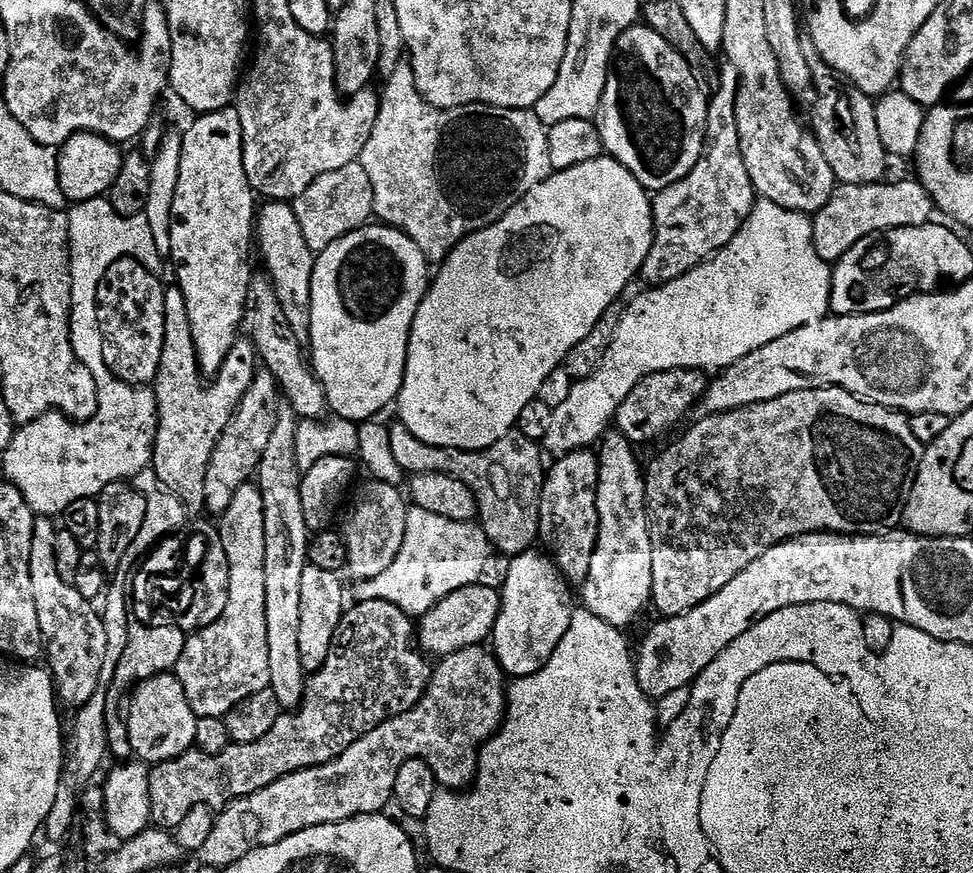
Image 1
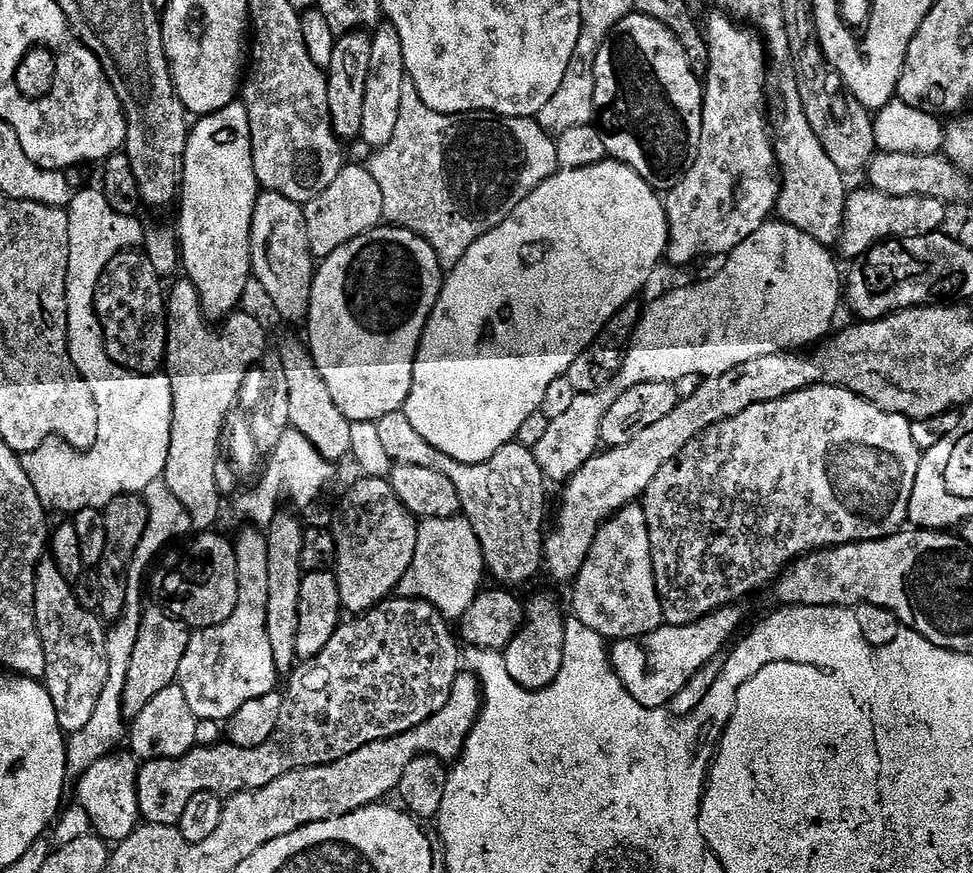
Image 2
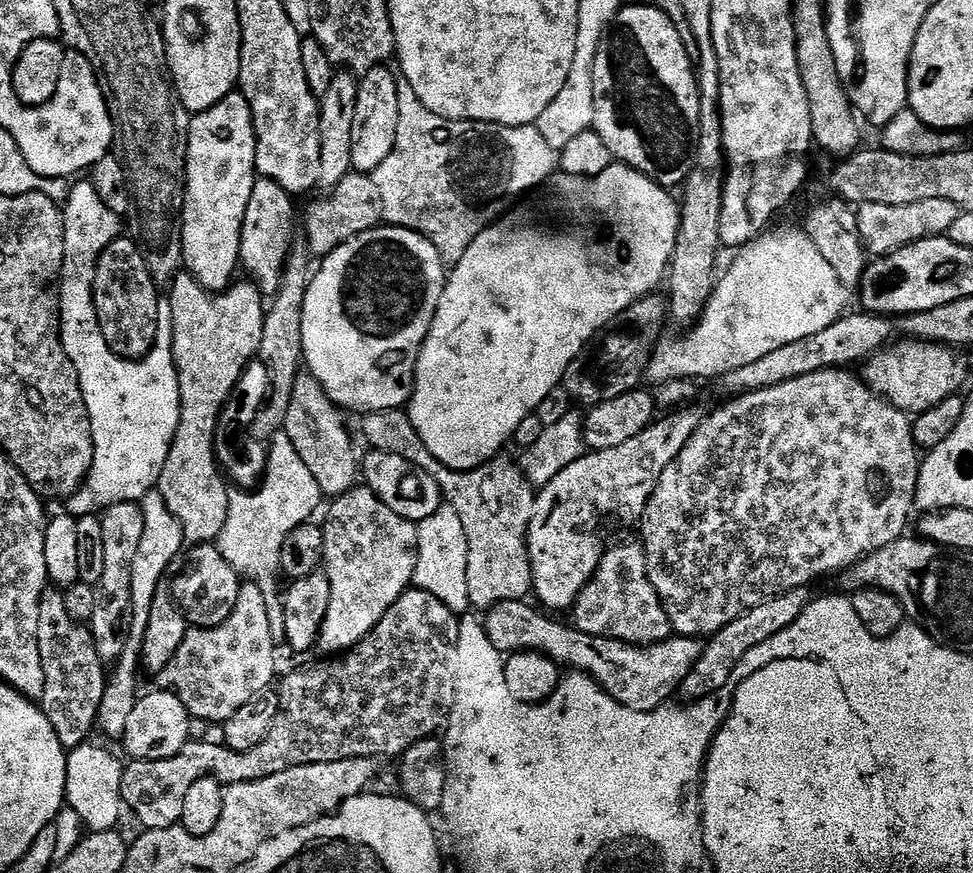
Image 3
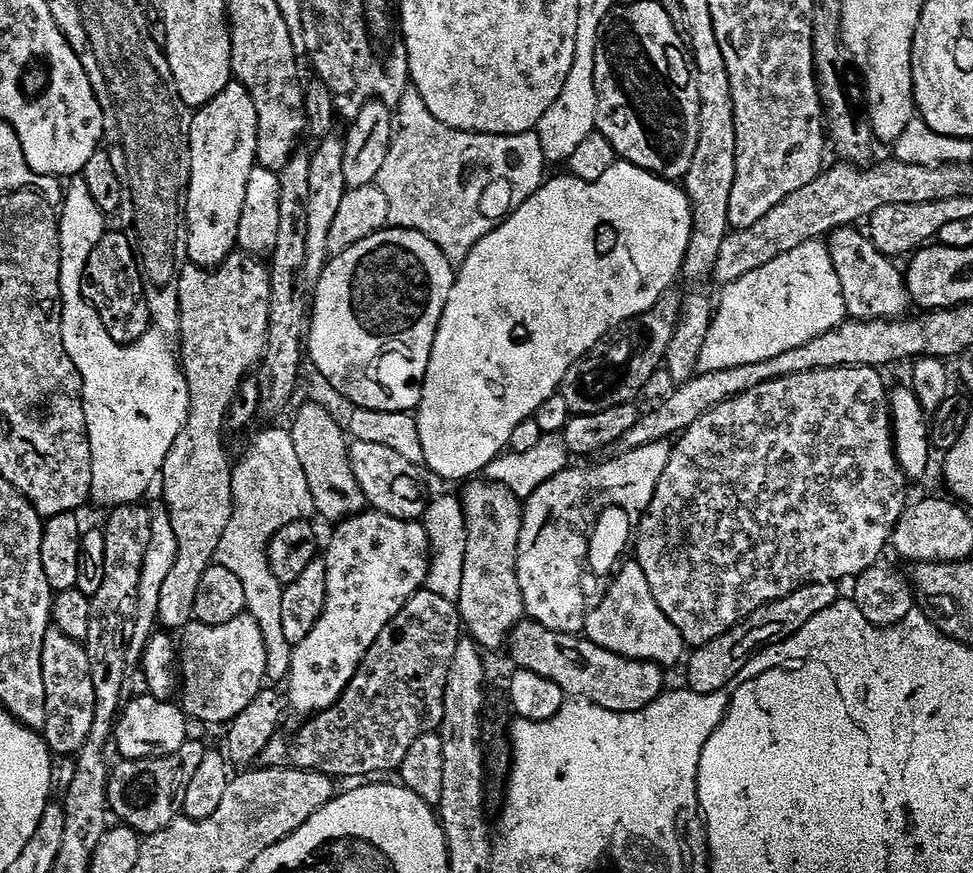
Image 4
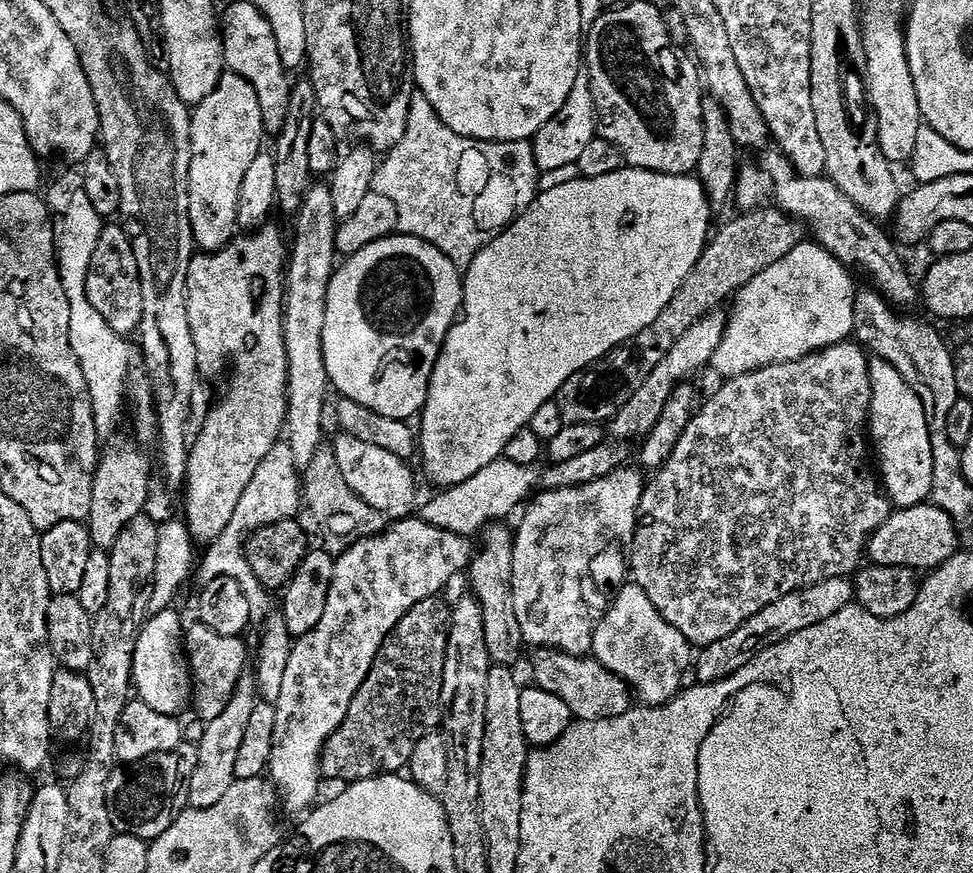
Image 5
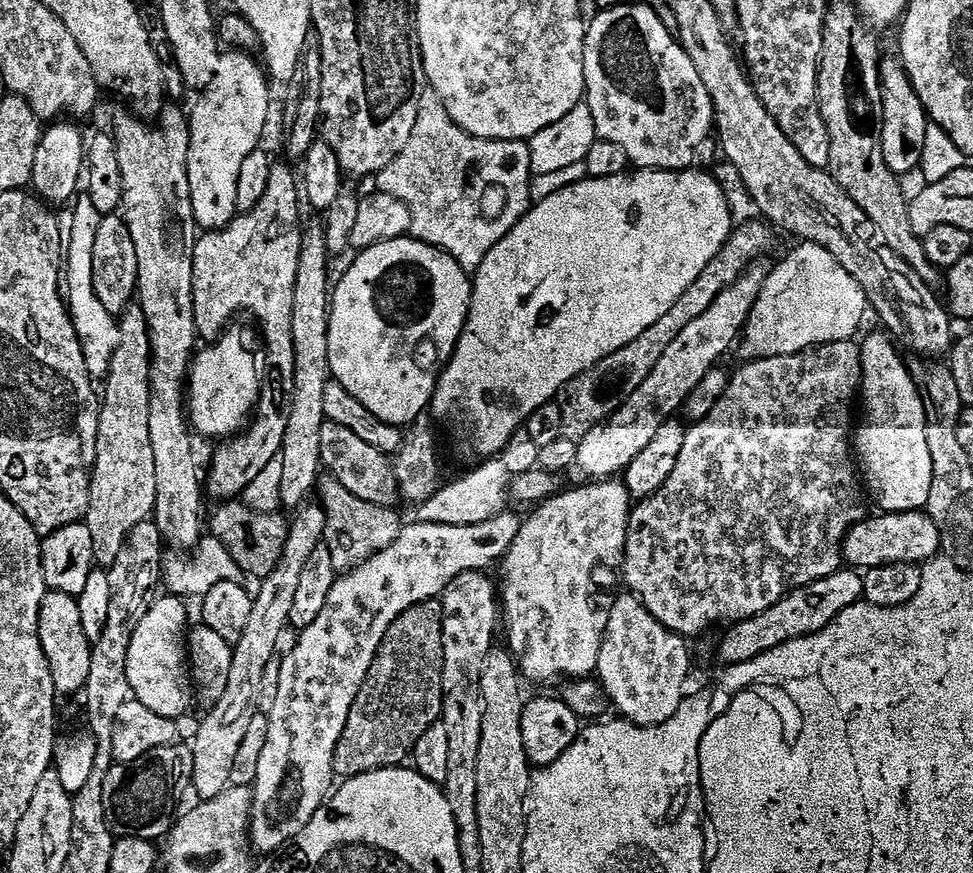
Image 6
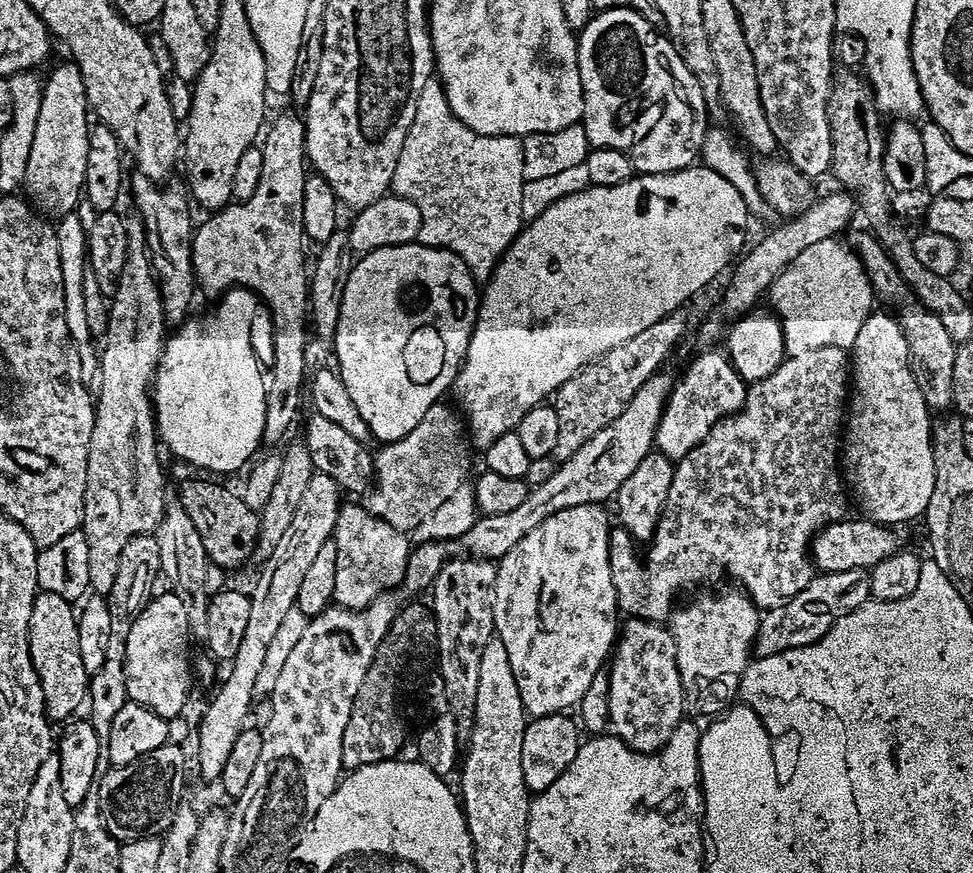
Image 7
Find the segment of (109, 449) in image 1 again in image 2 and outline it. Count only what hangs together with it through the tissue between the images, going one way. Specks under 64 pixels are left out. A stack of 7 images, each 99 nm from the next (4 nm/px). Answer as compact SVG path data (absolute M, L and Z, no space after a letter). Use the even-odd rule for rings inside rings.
M112 370L112 373L108 376L108 380L95 381L94 388L98 393L96 397L96 405L98 406L98 438L92 448L77 450L72 448L65 440L53 438L42 442L42 446L38 446L34 451L23 453L22 456L24 469L26 470L26 478L30 478L30 486L34 486L34 490L44 504L45 509L51 510L53 513L56 511L75 514L87 508L103 510L108 507L108 503L111 500L118 496L143 493L144 488L150 486L150 482L161 479L166 470L166 458L170 454L170 430L172 429L172 387L170 386L167 375L163 371L159 371L146 376L138 376L134 372Z

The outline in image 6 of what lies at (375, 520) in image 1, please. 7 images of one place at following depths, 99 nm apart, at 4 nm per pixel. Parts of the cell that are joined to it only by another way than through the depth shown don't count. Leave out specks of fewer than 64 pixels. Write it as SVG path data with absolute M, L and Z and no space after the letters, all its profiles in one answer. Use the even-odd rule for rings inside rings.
M505 510L486 522L470 526L415 523L405 523L399 538L389 548L374 554L365 564L337 579L334 590L330 590L330 598L326 598L326 610L318 614L318 622L303 629L296 649L288 657L283 657L278 698L270 705L268 745L262 751L257 780L252 787L250 842L257 853L274 854L283 849L296 839L309 824L310 818L314 818L314 814L326 803L334 788L332 768L336 747L346 730L351 707L392 624L412 607L443 597L458 574L484 572L491 564L499 565L518 538L522 520L512 510Z

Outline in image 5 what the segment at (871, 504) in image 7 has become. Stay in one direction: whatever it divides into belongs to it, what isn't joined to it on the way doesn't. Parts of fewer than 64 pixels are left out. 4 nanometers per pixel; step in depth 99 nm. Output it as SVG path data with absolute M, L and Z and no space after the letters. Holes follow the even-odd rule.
M882 356L871 357L868 363L871 378L871 414L869 437L880 450L878 470L889 501L899 509L927 503L932 494L934 460L929 426L921 399L897 368Z

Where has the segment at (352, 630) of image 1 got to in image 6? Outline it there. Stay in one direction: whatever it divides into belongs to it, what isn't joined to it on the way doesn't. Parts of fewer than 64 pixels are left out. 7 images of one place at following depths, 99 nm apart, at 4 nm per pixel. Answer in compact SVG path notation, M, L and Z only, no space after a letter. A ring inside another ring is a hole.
M439 599L427 600L416 607L399 616L390 630L387 631L386 638L383 640L383 646L375 656L371 664L371 670L368 672L367 680L363 683L362 690L359 691L358 698L355 699L354 706L351 707L350 718L347 719L346 730L343 731L342 738L336 747L333 773L340 778L348 779L358 777L364 773L373 772L375 769L401 767L409 761L413 755L414 748L420 737L423 736L434 724L441 721L444 713L444 687L442 686L442 674L445 664L445 644L444 644L444 605ZM177 742L174 744L168 744L165 748L155 748L153 752L148 752L142 758L138 758L134 762L129 764L118 764L113 763L112 769L110 770L110 778L106 778L106 798L108 799L108 815L110 817L110 823L117 833L121 837L133 836L136 839L149 840L151 842L158 841L159 836L161 838L167 837L171 833L177 819L178 811L176 812L176 807L180 804L180 799L184 796L184 791L189 791L190 785L192 783L192 771L194 770L194 754L192 753L191 747L187 743Z

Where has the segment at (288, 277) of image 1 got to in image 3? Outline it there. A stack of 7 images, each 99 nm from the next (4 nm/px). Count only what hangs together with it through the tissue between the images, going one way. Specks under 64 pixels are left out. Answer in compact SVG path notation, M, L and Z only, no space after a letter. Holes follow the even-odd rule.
M257 179L246 207L242 222L240 261L243 271L249 272L251 283L260 289L265 297L272 298L282 282L287 256L291 252L294 237L298 232L298 216L293 197L282 186L272 180Z

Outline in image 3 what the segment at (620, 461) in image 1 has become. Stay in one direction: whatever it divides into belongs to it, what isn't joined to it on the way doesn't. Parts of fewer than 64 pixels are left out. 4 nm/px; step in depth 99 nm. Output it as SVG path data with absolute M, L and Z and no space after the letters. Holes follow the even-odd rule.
M639 539L624 540L600 557L600 565L578 594L574 627L591 636L605 636L627 644L657 644L673 635L672 623L648 577L646 554Z

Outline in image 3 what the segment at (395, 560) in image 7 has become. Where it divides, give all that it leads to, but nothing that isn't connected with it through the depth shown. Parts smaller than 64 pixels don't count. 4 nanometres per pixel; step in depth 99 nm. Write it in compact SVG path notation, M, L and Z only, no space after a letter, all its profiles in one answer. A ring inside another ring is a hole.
M300 374L294 382L283 431L294 442L298 458L306 462L310 474L318 482L325 497L335 498L346 494L358 484L358 456L352 449L352 436L344 425L345 413L336 407L326 390L310 374Z

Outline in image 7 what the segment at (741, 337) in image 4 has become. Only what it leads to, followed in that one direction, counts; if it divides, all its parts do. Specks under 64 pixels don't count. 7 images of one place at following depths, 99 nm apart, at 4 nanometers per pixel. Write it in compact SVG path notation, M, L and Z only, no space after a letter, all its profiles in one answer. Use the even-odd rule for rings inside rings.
M839 239L810 246L774 282L770 301L784 325L784 342L789 353L801 356L824 348L851 349L858 332L874 312L872 281L859 255L843 248Z

